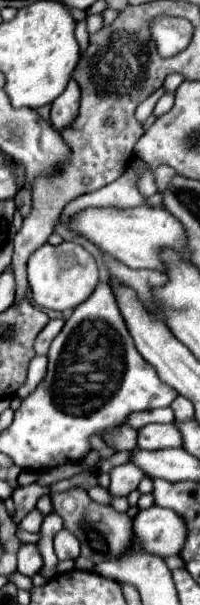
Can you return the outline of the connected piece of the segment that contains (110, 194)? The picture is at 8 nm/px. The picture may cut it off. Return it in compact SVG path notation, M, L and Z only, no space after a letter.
M131 170L121 176L119 180L115 180L113 184L101 188L101 190L95 190L95 192L89 192L89 194L83 194L75 200L71 200L59 220L61 224L65 224L69 220L69 216L73 216L75 212L79 212L81 208L89 208L89 206L115 206L115 208L133 208L133 206L139 206L139 204L145 204L145 198L139 194L137 186L135 186L135 178L137 176L131 176Z

